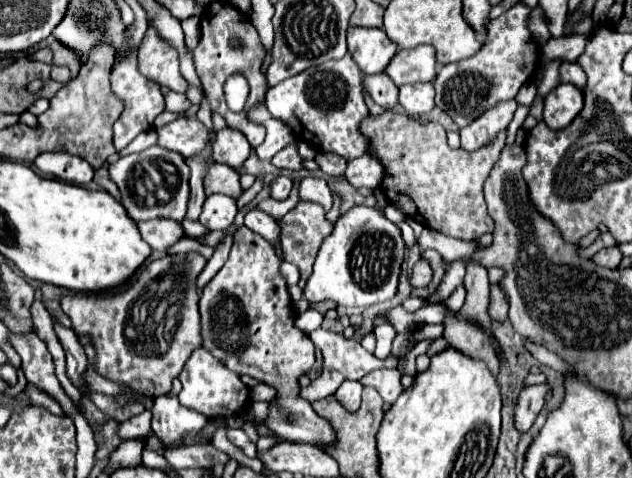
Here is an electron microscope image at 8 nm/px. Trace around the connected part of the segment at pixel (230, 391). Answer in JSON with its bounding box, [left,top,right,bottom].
[178,347,250,419]

